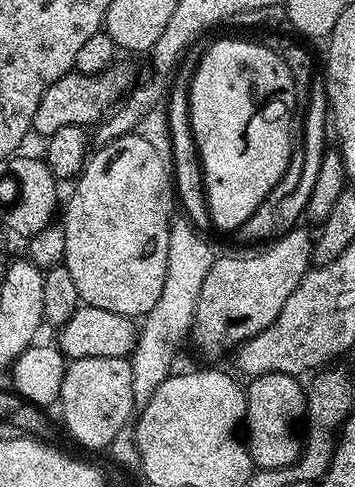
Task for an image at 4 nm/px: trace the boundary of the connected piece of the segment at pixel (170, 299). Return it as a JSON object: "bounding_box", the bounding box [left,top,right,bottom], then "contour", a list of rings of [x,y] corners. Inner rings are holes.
{"bounding_box":[132,216,214,411],"contour":[[[184,216],[177,217],[170,228],[170,244],[166,248],[166,284],[162,284],[162,296],[158,304],[148,314],[143,315],[138,326],[136,347],[132,349],[132,404],[137,411],[150,404],[150,396],[158,392],[158,384],[173,373],[172,361],[176,358],[176,349],[180,340],[189,335],[198,304],[198,292],[206,281],[206,272],[210,272],[214,253],[199,229],[196,229]]]}

